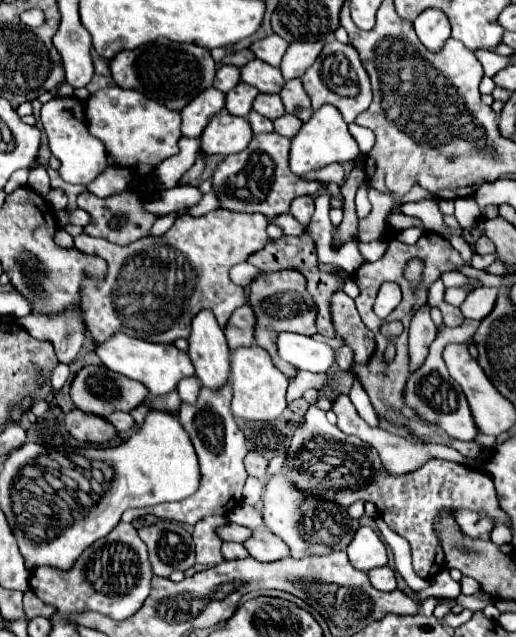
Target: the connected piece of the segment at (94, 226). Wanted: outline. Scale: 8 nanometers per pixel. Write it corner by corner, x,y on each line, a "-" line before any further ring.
130,189
120,195
108,197
108,199
98,199
92,193
84,191
82,195
78,195
78,207
88,211
88,215
90,215
90,223
84,227
84,233
92,235
92,237
108,239
110,243
118,243
118,245
130,245
132,241
146,237
152,223
156,221
156,217
142,209
144,199
146,199
146,193
138,193
138,191
130,191

